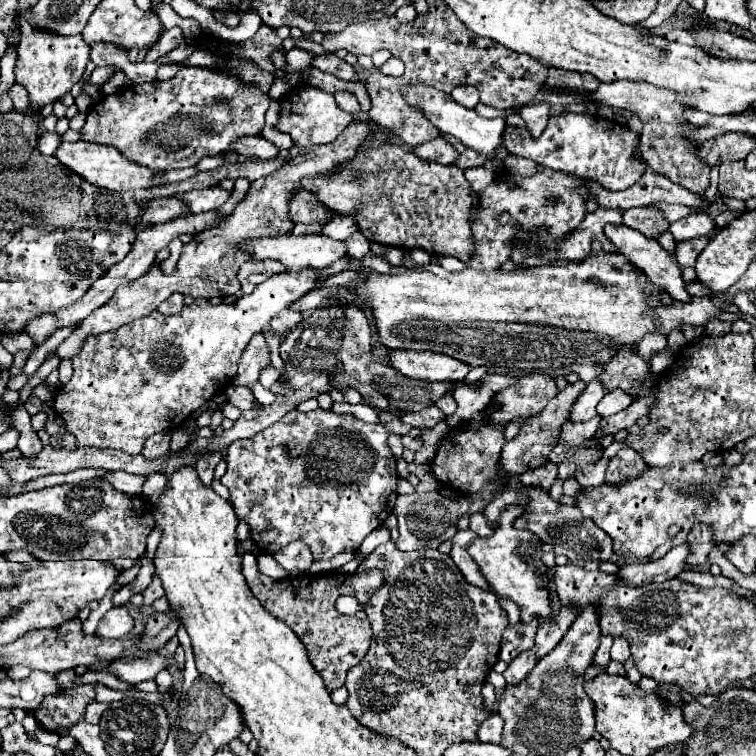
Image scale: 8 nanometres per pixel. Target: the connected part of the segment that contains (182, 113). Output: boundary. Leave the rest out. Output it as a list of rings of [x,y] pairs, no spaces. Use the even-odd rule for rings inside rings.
[[[186,66],[166,82],[154,80],[148,84],[126,86],[116,94],[104,96],[90,106],[86,124],[80,130],[80,138],[90,144],[106,144],[118,148],[130,162],[138,162],[154,172],[164,172],[170,168],[188,168],[194,166],[204,156],[216,156],[226,150],[234,140],[242,136],[256,136],[264,128],[264,116],[268,110],[270,98],[254,86],[238,82],[236,76],[218,74],[208,68]]]

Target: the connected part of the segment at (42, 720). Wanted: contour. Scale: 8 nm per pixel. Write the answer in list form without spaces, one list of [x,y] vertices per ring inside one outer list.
[[[84,684],[72,690],[60,692],[60,696],[50,696],[36,710],[36,724],[44,732],[66,734],[66,730],[80,720],[84,720],[86,706],[96,700],[96,686]]]

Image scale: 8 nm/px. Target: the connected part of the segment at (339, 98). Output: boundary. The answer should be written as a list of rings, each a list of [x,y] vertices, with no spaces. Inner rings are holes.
[[[338,91],[334,94],[334,98],[338,106],[352,115],[356,115],[360,111],[360,104],[354,94],[348,91]]]

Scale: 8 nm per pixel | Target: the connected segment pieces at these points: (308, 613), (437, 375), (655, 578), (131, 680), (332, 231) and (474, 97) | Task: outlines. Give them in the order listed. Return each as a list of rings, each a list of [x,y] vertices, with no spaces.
[[[246,552],[242,556],[242,572],[252,594],[260,600],[260,604],[278,620],[286,622],[302,644],[308,650],[308,658],[312,666],[322,676],[326,688],[332,692],[344,686],[346,672],[356,666],[368,652],[372,640],[372,628],[368,624],[366,612],[356,612],[352,616],[342,616],[336,612],[334,604],[338,596],[356,596],[360,604],[366,604],[366,590],[378,590],[384,582],[382,570],[366,570],[362,574],[344,574],[344,572],[320,572],[320,574],[300,574],[288,576],[284,580],[272,580],[258,572],[256,556]]]
[[[390,350],[390,366],[402,376],[426,382],[462,382],[470,372],[470,366],[458,362],[450,356],[436,352],[416,352],[416,350]]]
[[[688,544],[674,546],[664,558],[656,562],[628,562],[620,566],[618,578],[622,582],[632,582],[632,586],[646,586],[650,582],[666,582],[676,578],[684,570],[684,558],[690,554]]]
[[[158,652],[152,654],[142,654],[136,658],[120,658],[110,662],[110,672],[114,676],[118,676],[120,680],[128,682],[128,684],[138,684],[144,680],[154,680],[154,676],[166,668],[166,658],[160,656]]]
[[[336,214],[324,228],[322,228],[322,234],[324,236],[330,236],[334,240],[344,240],[348,238],[350,234],[354,234],[358,228],[354,224],[354,218],[352,216],[340,216]]]
[[[456,86],[452,90],[452,98],[458,104],[466,104],[466,108],[476,108],[476,104],[480,102],[480,94],[474,86]]]

